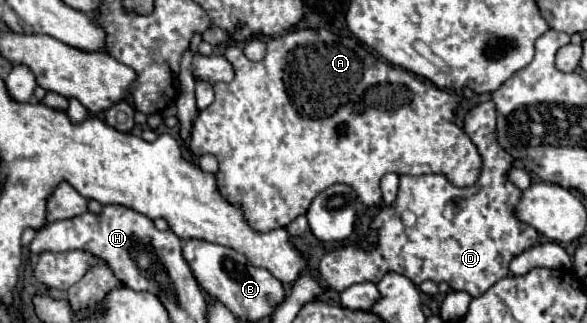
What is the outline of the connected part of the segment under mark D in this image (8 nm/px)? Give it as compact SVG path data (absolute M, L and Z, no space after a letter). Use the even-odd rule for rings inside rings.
M491 99L467 111L463 131L471 135L471 141L483 157L483 171L477 183L459 189L449 185L443 175L401 175L395 203L383 205L371 221L377 243L369 247L363 241L357 241L335 249L321 259L319 285L323 287L323 293L343 291L365 281L379 283L383 275L399 273L409 277L415 285L429 279L435 283L445 281L455 291L467 291L471 297L479 297L493 283L509 275L509 261L515 255L537 243L539 233L515 215L523 191L509 181L515 159L497 143L497 109ZM455 199L465 199L465 207L449 219L443 211L445 205ZM405 209L413 213L413 223L403 221Z

